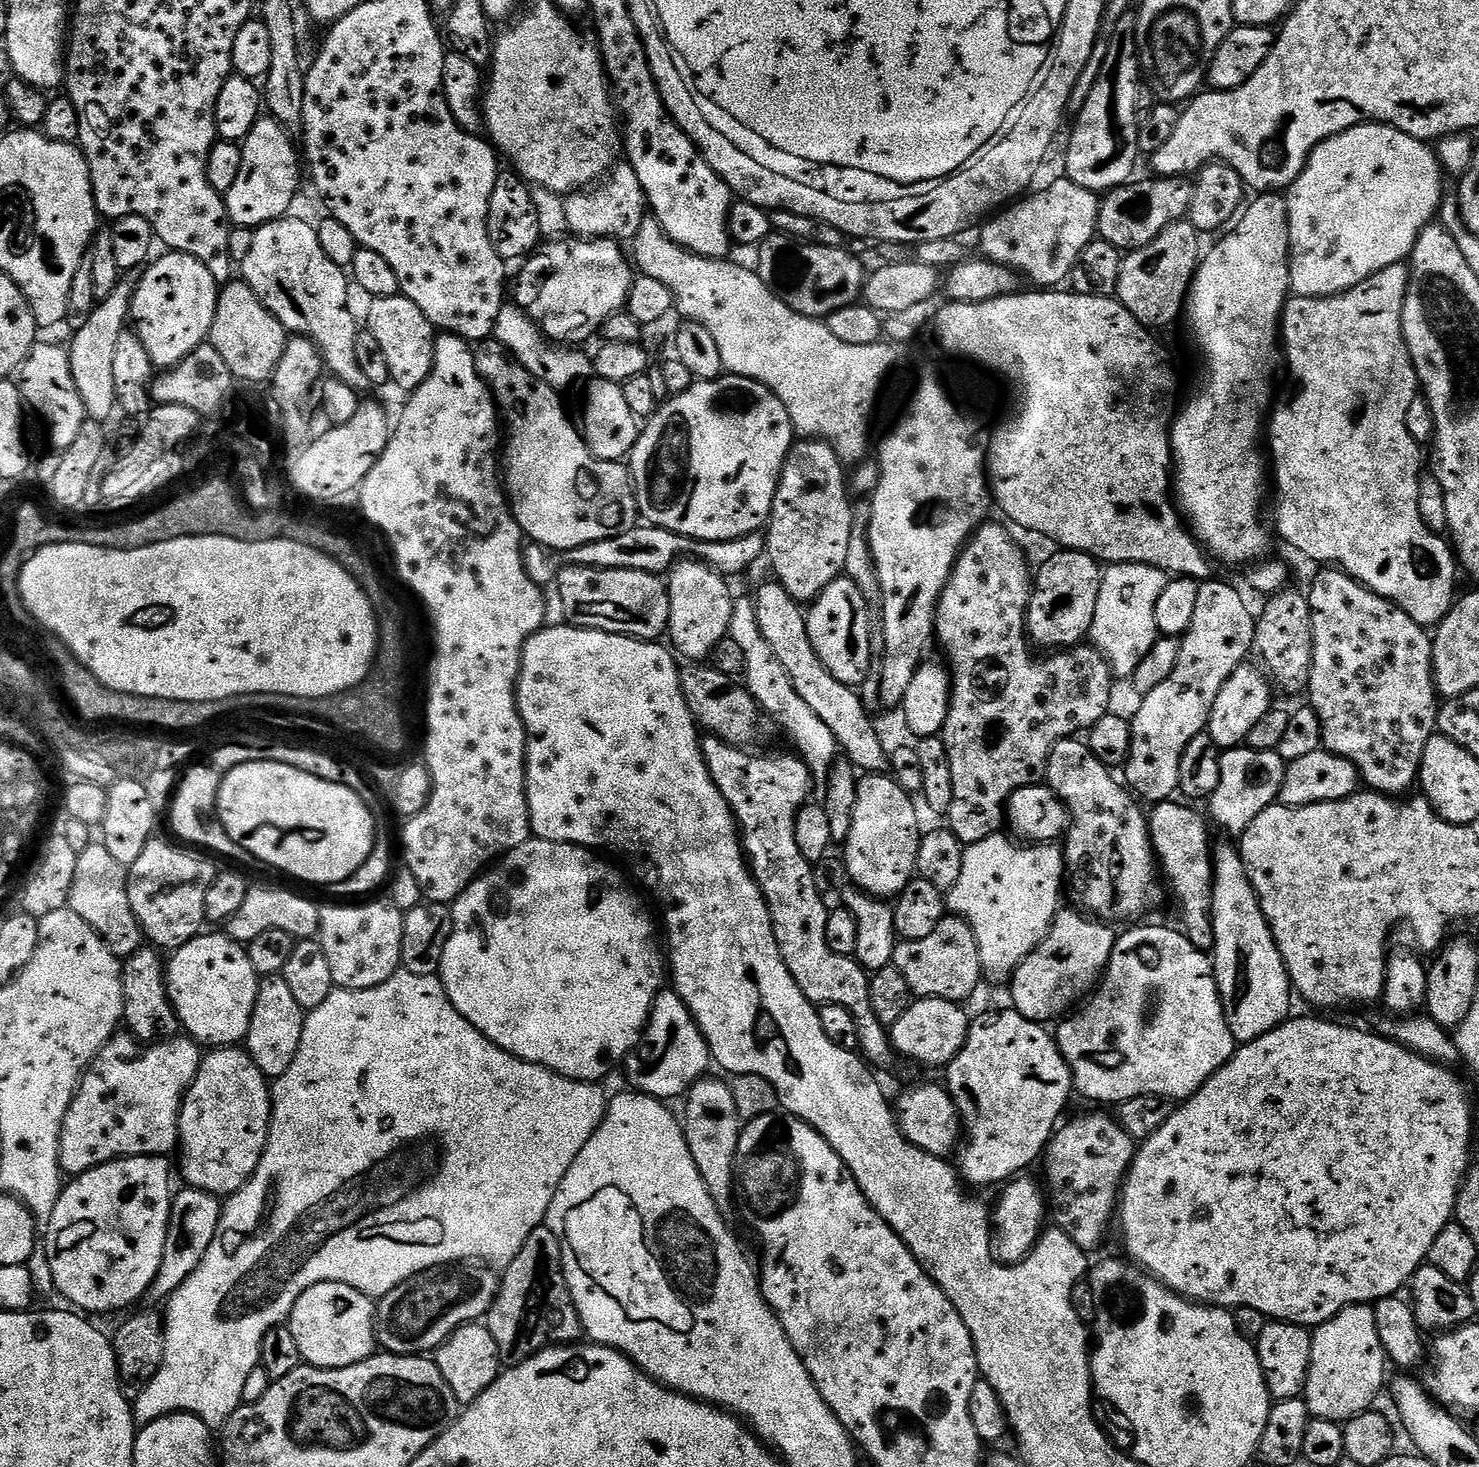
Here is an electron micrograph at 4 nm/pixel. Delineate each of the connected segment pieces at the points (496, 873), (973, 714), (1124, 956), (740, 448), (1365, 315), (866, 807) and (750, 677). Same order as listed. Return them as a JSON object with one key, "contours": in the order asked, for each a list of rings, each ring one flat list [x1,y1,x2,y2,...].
{"contours":[[[529,838,525,844,507,853,495,866,476,877,468,889,451,905,452,933,442,954,440,981,448,995,448,1001,478,1029,490,1042,494,1042,511,1056,549,1068,552,1072,568,1080,603,1081,603,1076,612,1067,623,1065,624,1059,639,1045,648,1015,657,994,666,984,666,956,662,944,655,940,658,928,652,925,652,916,644,909,644,904,624,885,624,880,604,860,599,860,595,851,582,848,578,844,559,844,549,840]],[[985,522,976,529,968,538,956,559,950,578,940,595,940,601,936,604,936,623,934,636,948,655,947,667,952,677,952,700,948,704,948,717,944,723,942,739,946,746,946,754,950,758,950,778,954,778,954,802,950,802,950,810,946,813,947,827,960,839,961,844,967,846,974,842,982,842,986,838,997,835,1001,831,1006,820,1006,805,1009,796,1031,784,1039,784,1045,779,1048,770,1048,759,1058,742,1075,737,1077,734,1087,733,1089,728,1098,722,1098,718,1109,715,1112,704,1112,680,1114,673,1108,661,1094,646,1077,646,1067,650,1056,650,1051,654,1036,654,1032,656,1028,633,1026,631,1026,617,1028,615,1028,603,1032,597,1033,573,1028,573,1028,560,1024,552,1012,541,1012,536,1000,524]],[[1140,926,1117,935,1112,957,1094,995,1077,1016,1059,1021,1060,1029,1054,1032,1056,1045,1070,1066,1075,1091,1088,1100,1118,1106,1123,1100,1139,1096,1167,1096,1173,1102,1183,1102,1232,1059,1238,1042,1230,1034,1230,1026,1226,1026,1213,957,1195,948,1183,931,1136,927]],[[725,374,717,380,697,380,682,394,665,399,657,407,656,413,641,427,636,445,626,457,626,467,632,476,632,490,636,493,636,510,644,516,654,528,665,528,675,536,689,536,691,540,738,540,741,536,759,533,772,515,772,503,776,497,776,488,780,484,780,475,784,469,784,460,794,443,794,429,786,406,765,384,757,380]],[[1401,262,1394,266,1386,266,1386,270,1378,270,1378,274,1374,274,1370,278,1366,278,1366,282,1362,282,1358,286,1354,286,1350,290,1340,292,1337,296,1297,296,1293,295,1291,299,1285,303,1284,315,1282,317,1282,352,1288,355,1288,368,1292,371,1292,376,1296,379,1296,393,1293,394,1292,400,1288,400,1285,404,1280,404,1271,409,1270,417,1272,421,1267,421,1266,424,1266,452,1270,457,1270,476,1274,481,1274,492,1276,488,1276,532,1289,544,1292,548,1297,548,1302,555,1308,560,1317,560,1320,566,1331,566,1339,568,1341,572,1345,572,1350,578,1354,578,1364,588,1369,588,1374,594,1378,594,1382,598,1386,598,1391,604,1396,604,1406,614,1410,614,1410,618,1414,618,1414,622,1421,626,1439,625,1440,621,1444,619,1444,615,1451,610,1454,603,1454,595,1452,591,1456,588,1456,572,1458,576,1458,561,1454,555,1453,549,1450,547,1447,539,1441,538,1437,533,1431,532,1424,524,1420,511,1418,510,1418,486,1420,485,1420,478,1422,469,1420,469,1420,452,1422,452,1421,445,1416,443,1416,439,1410,434,1408,429,1408,411,1410,406,1418,398,1418,381,1416,378,1416,371,1414,370,1414,362,1408,353,1408,347,1404,341,1404,299,1408,293,1408,264]],[[868,774,857,783,852,825,842,851,849,881,860,891,877,898,895,898,915,873,922,827,912,800,888,774]],[[737,599,732,605,732,627,730,634,738,646,742,646,742,651,746,654,746,687,751,692,756,703,760,705,765,713,768,712,792,734,792,740,796,743,798,755,804,761,804,765,812,771,813,781,824,784,827,783,828,775,832,765,838,759,838,745,834,734,826,727,826,722,798,698,798,690,790,682,790,678,784,676,782,665,778,663,778,658,774,658,774,650,766,646,766,638,762,638,762,630,758,630,756,621,756,609,744,600]]]}

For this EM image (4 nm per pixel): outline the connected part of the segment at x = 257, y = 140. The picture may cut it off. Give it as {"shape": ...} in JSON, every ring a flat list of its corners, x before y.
{"shape":[[261,118,242,141,242,167,234,186,223,193,228,218,237,228,261,228,275,220,282,220,293,211,296,191,300,188,302,156,292,145,293,137,277,120]]}

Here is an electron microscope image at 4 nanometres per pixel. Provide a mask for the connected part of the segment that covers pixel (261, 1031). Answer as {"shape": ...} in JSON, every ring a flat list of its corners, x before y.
{"shape":[[283,975,261,979,248,1027,246,1050,250,1058,254,1058,254,1066,258,1066,264,1076,275,1078,290,1070,290,1062,294,1062,294,1054,298,1054,298,1046,302,1042,305,1015,306,1009,298,1006,298,1001,295,1000,290,986,286,986]]}

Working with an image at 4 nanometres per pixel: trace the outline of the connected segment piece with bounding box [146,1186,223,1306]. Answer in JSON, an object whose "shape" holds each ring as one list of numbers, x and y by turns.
{"shape":[[184,1186,181,1189,181,1192,179,1189,172,1197,172,1213,168,1223,166,1246,162,1252,162,1266,148,1288,146,1300,152,1306,160,1306,167,1302,178,1290,178,1286,182,1286,182,1282,186,1282,186,1278,190,1278,190,1274,198,1270,198,1262,206,1258,206,1250,214,1240,223,1212,219,1197,197,1188]]}

